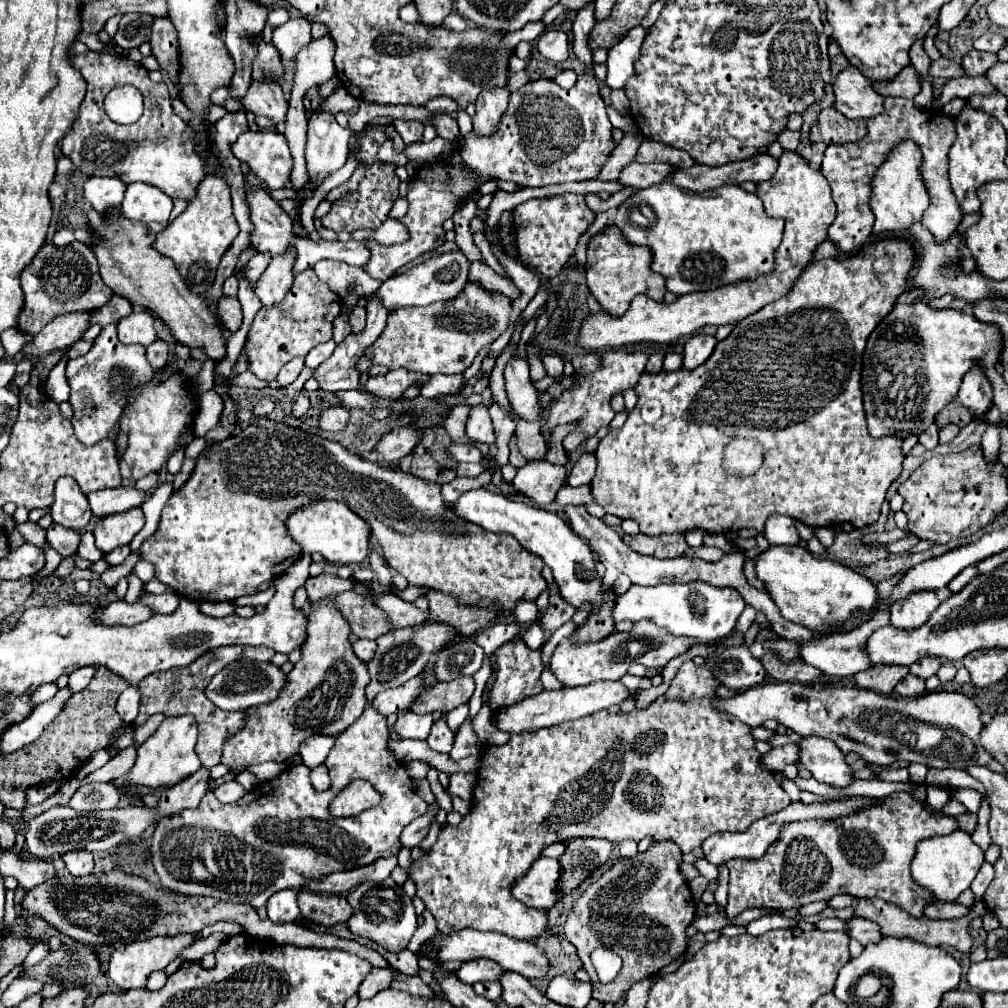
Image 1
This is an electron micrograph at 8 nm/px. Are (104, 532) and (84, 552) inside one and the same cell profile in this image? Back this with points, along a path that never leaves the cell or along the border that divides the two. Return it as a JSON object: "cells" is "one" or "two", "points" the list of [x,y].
{"cells":"two","points":[[93,532],[93,537],[95,538],[96,546],[105,555]]}

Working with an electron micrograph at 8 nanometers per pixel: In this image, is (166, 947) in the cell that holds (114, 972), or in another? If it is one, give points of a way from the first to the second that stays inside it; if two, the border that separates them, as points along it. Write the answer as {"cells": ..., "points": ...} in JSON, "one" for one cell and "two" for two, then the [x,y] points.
{"cells":"one","points":[[139,958]]}

